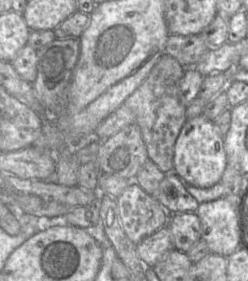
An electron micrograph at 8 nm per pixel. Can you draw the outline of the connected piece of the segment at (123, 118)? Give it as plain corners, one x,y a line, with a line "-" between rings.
164,53
142,84
98,125
95,133
99,140
115,135
130,124
136,124
140,127
149,159
165,174
174,172
174,145
187,120
187,106
180,99
180,81
184,73
185,67
171,55

